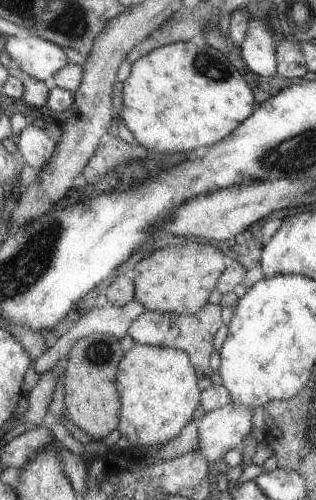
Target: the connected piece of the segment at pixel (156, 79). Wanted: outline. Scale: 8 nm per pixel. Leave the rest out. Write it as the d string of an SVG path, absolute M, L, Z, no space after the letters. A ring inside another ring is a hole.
M174 42L147 53L143 58L132 64L130 75L122 84L123 108L120 112L120 117L123 118L125 126L133 134L135 141L139 145L151 149L151 151L157 151L157 153L187 153L196 150L201 152L209 146L226 139L247 117L250 117L255 112L255 107L253 107L254 99L250 85L243 79L243 75L235 67L232 67L229 57L202 42Z

